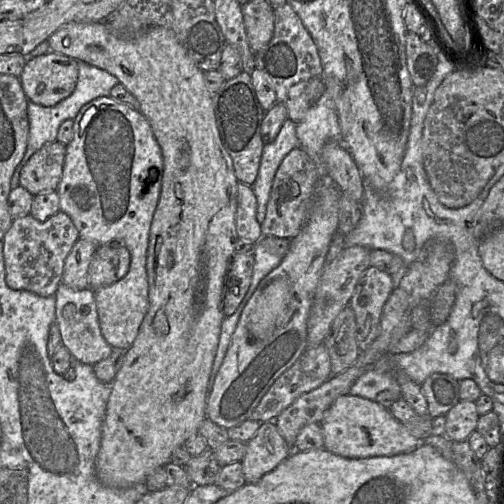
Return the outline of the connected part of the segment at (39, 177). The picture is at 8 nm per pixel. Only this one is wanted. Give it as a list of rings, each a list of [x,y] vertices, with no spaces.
[[[56,141],[35,152],[23,166],[20,186],[33,196],[57,190],[62,178],[66,145]]]

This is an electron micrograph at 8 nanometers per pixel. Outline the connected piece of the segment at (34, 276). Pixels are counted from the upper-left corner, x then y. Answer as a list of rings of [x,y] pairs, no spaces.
[[[59,211],[40,222],[32,215],[15,218],[3,238],[5,280],[14,290],[26,290],[42,297],[54,296],[60,283],[66,257],[80,238],[72,219]]]

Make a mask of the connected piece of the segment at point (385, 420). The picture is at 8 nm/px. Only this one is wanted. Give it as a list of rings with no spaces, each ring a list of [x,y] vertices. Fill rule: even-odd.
[[[346,394],[338,397],[320,422],[324,448],[346,458],[394,456],[414,451],[421,443],[375,400]]]

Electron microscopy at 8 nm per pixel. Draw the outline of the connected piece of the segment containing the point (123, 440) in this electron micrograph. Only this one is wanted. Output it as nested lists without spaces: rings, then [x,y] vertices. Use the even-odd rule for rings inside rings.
[[[77,22],[60,27],[47,41],[51,51],[98,67],[115,76],[119,80],[119,83],[139,102],[140,111],[148,120],[154,137],[162,151],[164,168],[161,194],[150,227],[146,262],[149,284],[149,309],[143,319],[133,345],[127,349],[122,366],[110,384],[111,393],[102,424],[100,449],[95,461],[96,476],[104,485],[114,488],[127,488],[139,484],[144,484],[145,486],[145,480],[151,471],[157,467],[164,467],[167,463],[171,463],[170,459],[174,450],[183,446],[191,435],[198,433],[200,425],[207,417],[207,387],[217,352],[222,321],[225,318],[223,313],[225,279],[231,258],[236,253],[236,244],[239,240],[236,229],[238,179],[234,172],[232,159],[223,146],[216,126],[212,94],[206,87],[204,72],[196,66],[171,30],[164,27],[155,27],[136,38],[124,38],[113,34],[102,22]]]

